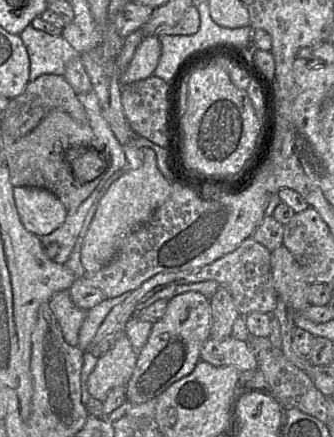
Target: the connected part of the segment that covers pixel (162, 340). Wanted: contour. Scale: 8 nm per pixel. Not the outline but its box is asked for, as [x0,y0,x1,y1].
[126,291,210,403]

